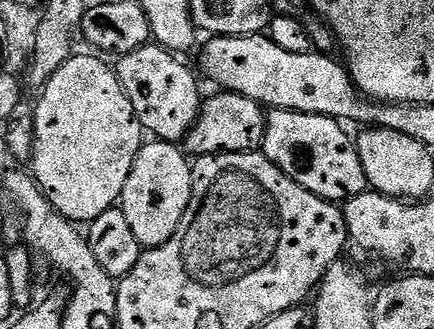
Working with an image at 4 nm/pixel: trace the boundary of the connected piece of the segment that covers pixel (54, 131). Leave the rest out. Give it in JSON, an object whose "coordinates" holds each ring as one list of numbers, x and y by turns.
{"coordinates":[[74,54,63,66,59,66,59,70,55,70,55,74,45,83,45,87,40,89,37,100,37,109,33,112,33,172,35,183,42,192,45,193,49,200,49,205,65,217,66,220,76,222,78,225,88,225,95,218,99,218,99,214,106,212,108,208,114,207,120,201,123,194,123,186,127,186,127,174,131,174,131,166,135,162,135,158,139,154,143,143,143,129,141,123,135,118,135,110,131,110,131,102,127,102,127,94,123,94,123,86,119,82,116,71,112,67,109,68,104,64,102,57,97,54,89,54,93,56,80,56]]}

